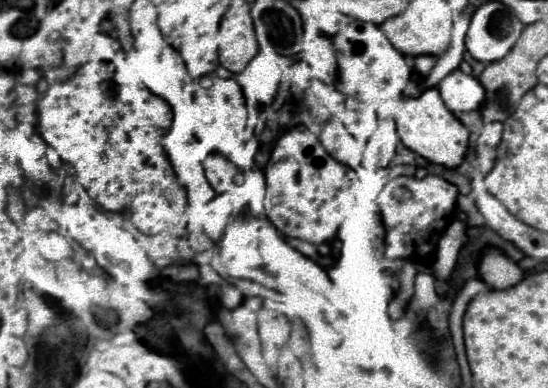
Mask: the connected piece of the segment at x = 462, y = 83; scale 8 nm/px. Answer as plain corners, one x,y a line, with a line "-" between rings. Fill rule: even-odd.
460,69
446,75
438,83
436,89
438,89
444,105
454,113
482,111
482,107
486,105
486,89
482,87
480,79
470,73
460,71

